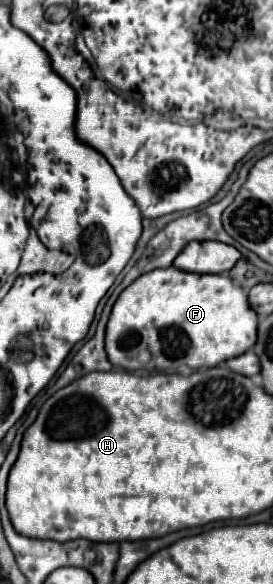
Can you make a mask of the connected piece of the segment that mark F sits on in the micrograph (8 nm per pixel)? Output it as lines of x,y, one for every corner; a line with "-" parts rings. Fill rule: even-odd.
175,266
169,268
157,268
153,272
147,272
139,276
131,286
127,286
121,296
117,298
111,318
107,322
107,334
105,334
105,350
109,356
109,362
115,366
121,366
125,370
163,370
173,372
179,366
189,368
211,368
219,362
231,360
245,350
253,348
257,342
257,312
249,306
247,294
233,284
229,276
221,274
193,274
183,272
-
149,352
149,362
141,364
139,354

